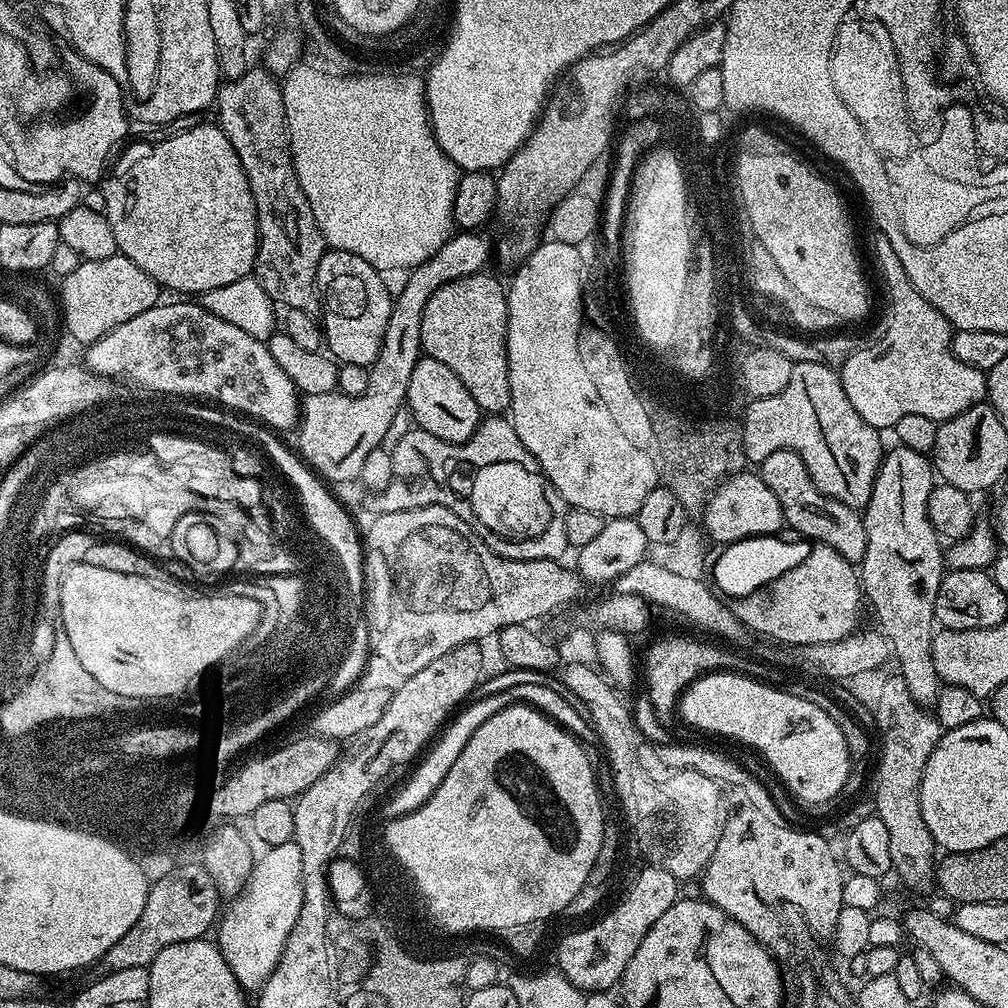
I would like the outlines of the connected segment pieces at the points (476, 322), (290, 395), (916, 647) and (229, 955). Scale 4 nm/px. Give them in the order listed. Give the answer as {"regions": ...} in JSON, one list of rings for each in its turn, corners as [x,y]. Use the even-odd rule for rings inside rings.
{"regions":[[[[489,274],[464,276],[437,290],[426,302],[422,314],[421,349],[442,366],[450,366],[454,374],[470,390],[481,413],[508,412],[510,374],[506,358],[508,329],[508,294],[505,285]]],[[[161,302],[130,322],[114,326],[102,338],[87,345],[83,363],[99,376],[121,378],[129,384],[176,389],[186,398],[205,396],[236,412],[246,412],[269,429],[292,429],[299,423],[300,396],[290,378],[277,365],[267,345],[208,312],[203,303]]],[[[892,446],[885,451],[880,469],[872,480],[872,493],[868,504],[862,510],[864,525],[866,526],[866,554],[859,561],[858,575],[862,581],[862,592],[872,603],[876,611],[879,631],[884,633],[890,645],[894,664],[898,667],[898,675],[906,682],[910,689],[910,698],[918,702],[925,709],[935,705],[942,687],[942,681],[934,670],[932,658],[932,637],[934,635],[934,598],[938,594],[940,580],[946,571],[946,556],[940,552],[941,537],[927,514],[927,500],[934,487],[934,465],[925,453],[915,452],[909,448]]],[[[295,842],[269,847],[264,857],[255,861],[252,873],[239,896],[223,909],[214,932],[214,940],[226,958],[234,978],[245,990],[259,990],[268,981],[276,963],[280,960],[294,922],[298,922],[298,910],[302,910],[302,854]]]]}

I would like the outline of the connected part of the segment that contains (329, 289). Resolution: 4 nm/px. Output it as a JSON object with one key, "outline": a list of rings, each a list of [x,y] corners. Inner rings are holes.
{"outline":[[[328,250],[318,262],[317,290],[322,301],[322,340],[327,351],[340,364],[368,368],[382,350],[394,296],[391,291],[388,293],[380,276],[383,275],[377,268],[358,258],[358,254]]]}

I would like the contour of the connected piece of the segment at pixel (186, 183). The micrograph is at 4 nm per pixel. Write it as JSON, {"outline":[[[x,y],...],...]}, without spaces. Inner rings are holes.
{"outline":[[[215,123],[200,124],[197,128],[188,128],[185,132],[178,133],[177,136],[166,137],[161,144],[154,145],[145,156],[138,157],[121,176],[112,176],[108,181],[106,180],[103,181],[103,184],[105,183],[104,200],[108,203],[106,215],[110,222],[110,230],[114,230],[117,253],[130,258],[130,262],[134,262],[134,266],[138,266],[138,270],[146,270],[146,274],[150,274],[150,278],[154,278],[154,282],[159,284],[161,289],[168,291],[169,288],[172,292],[203,294],[210,290],[218,290],[218,286],[230,286],[230,282],[247,280],[253,275],[256,267],[256,250],[260,244],[254,194],[250,190],[250,182],[238,162],[238,154],[234,154],[234,146],[230,146],[226,134]]]}

